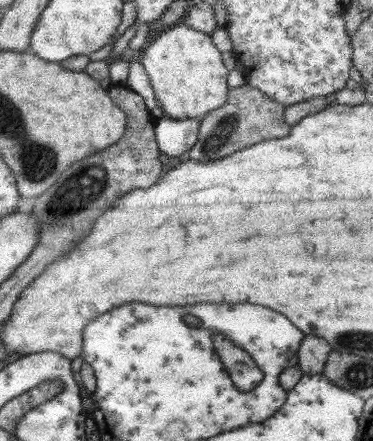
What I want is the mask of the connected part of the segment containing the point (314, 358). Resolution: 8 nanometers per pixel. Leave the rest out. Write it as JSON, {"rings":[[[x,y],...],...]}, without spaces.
{"rings":[[[305,335],[298,349],[298,365],[303,374],[318,374],[324,370],[331,347],[325,339]]]}

